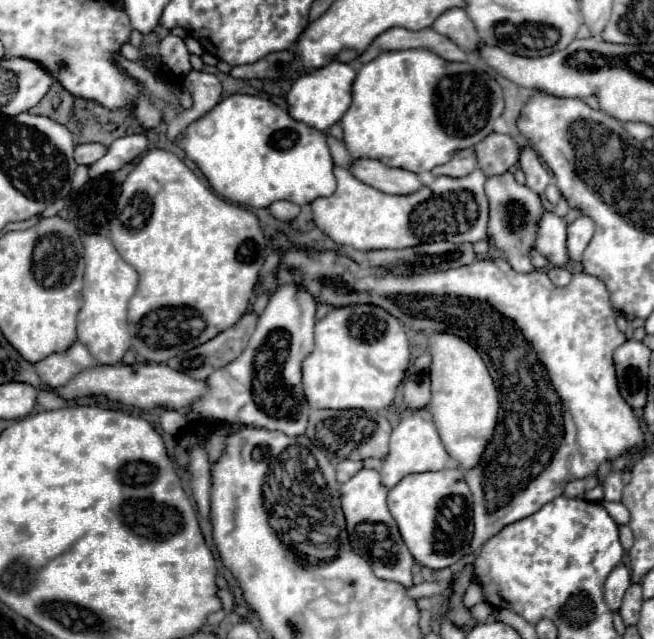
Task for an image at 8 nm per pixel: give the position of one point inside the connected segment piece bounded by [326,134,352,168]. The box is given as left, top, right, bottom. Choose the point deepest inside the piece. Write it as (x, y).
(340, 155)

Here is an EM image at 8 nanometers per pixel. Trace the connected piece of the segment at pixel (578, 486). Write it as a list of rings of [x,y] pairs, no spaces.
[[[596,476],[582,478],[582,480],[572,480],[572,482],[568,482],[568,484],[566,484],[566,488],[564,488],[564,492],[562,492],[562,494],[564,494],[566,498],[578,498],[580,494],[584,494],[584,492],[592,490],[596,484],[598,484]]]

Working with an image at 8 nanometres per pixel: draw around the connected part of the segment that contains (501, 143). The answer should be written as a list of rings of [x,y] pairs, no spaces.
[[[490,134],[474,146],[478,156],[478,168],[486,176],[504,174],[518,164],[522,148],[508,134]]]

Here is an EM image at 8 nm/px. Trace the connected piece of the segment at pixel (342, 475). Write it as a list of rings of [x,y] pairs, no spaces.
[[[344,460],[336,466],[336,474],[338,474],[338,482],[350,480],[358,470],[362,468],[362,462],[352,462],[352,460]]]

